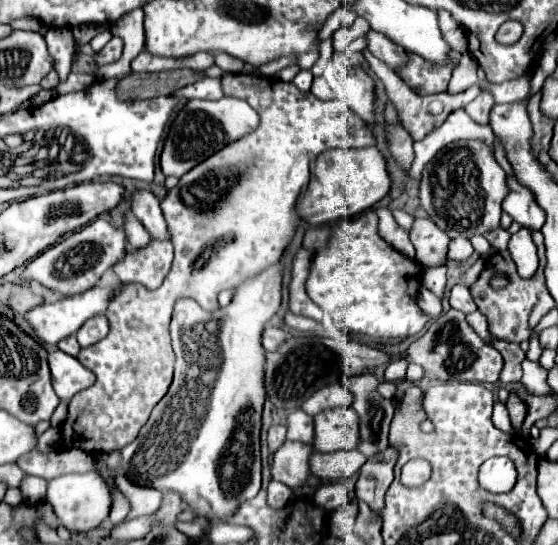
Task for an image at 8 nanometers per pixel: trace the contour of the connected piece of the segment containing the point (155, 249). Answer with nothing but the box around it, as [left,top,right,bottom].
[114,240,172,290]

